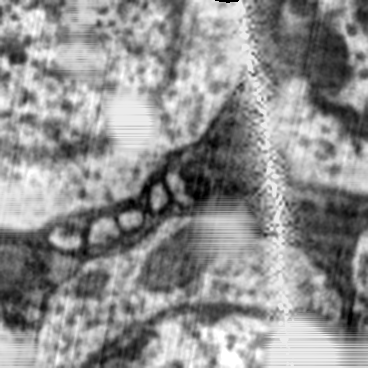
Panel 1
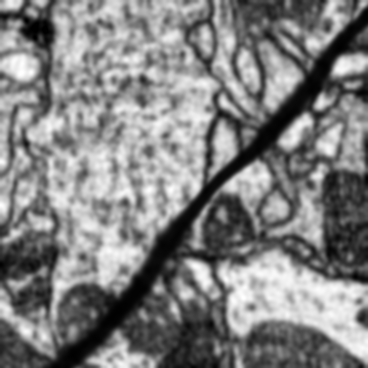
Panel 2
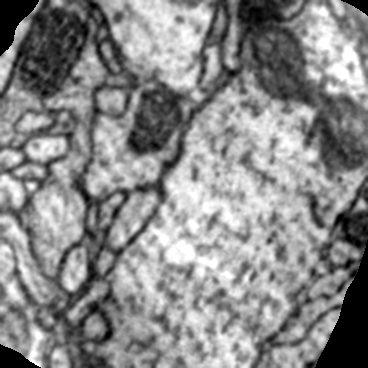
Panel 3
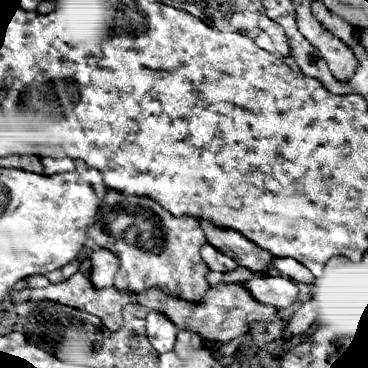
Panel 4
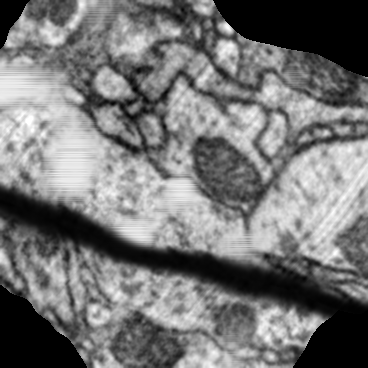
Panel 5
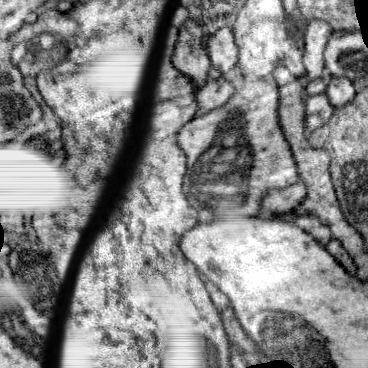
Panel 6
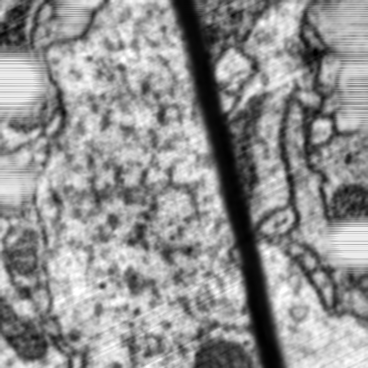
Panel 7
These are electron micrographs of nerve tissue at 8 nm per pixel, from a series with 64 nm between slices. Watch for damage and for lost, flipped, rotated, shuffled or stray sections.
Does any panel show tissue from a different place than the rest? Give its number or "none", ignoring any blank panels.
1

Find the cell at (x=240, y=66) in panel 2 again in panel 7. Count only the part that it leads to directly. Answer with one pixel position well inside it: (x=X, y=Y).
(x=233, y=69)

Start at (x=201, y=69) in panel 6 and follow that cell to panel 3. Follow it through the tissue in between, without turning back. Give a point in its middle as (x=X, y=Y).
(x=137, y=206)

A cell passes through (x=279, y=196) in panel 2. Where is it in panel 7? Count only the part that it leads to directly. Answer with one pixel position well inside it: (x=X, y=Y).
(x=279, y=224)

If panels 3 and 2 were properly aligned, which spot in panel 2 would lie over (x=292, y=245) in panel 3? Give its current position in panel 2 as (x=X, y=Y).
(x=79, y=205)

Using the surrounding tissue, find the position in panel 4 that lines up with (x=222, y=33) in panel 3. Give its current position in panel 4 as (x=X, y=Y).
(x=31, y=158)

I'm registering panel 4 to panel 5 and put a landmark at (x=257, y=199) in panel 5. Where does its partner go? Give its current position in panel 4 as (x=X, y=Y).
(x=106, y=213)

